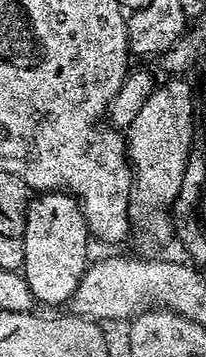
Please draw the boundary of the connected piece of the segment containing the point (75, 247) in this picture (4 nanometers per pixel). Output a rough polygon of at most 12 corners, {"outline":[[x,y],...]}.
{"outline":[[72,194],[25,208],[23,273],[38,303],[72,299],[91,258]]}

